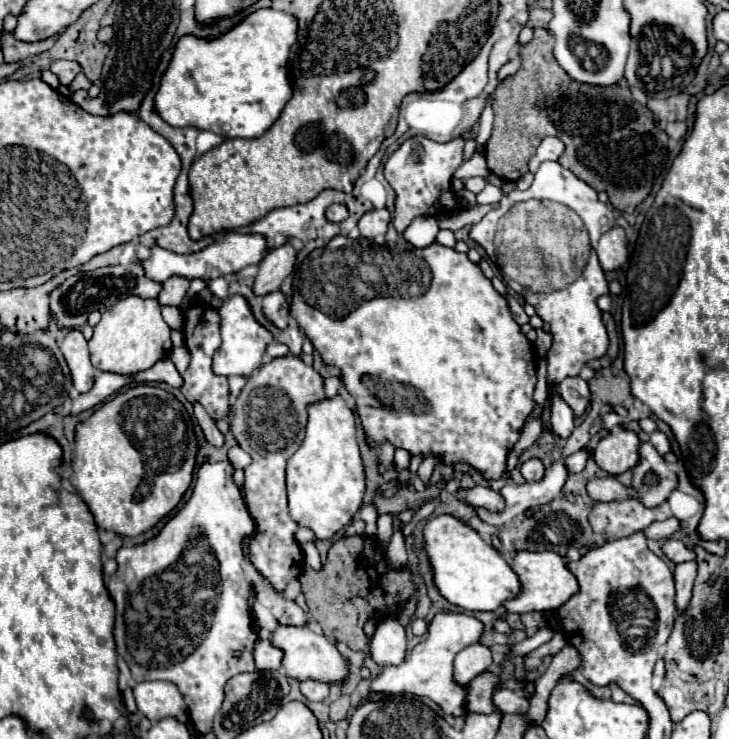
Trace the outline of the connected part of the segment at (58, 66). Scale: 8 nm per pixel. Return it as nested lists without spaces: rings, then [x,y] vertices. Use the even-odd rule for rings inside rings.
[[[54,61],[50,69],[58,75],[62,85],[71,83],[76,75],[81,72],[80,65],[75,61]]]

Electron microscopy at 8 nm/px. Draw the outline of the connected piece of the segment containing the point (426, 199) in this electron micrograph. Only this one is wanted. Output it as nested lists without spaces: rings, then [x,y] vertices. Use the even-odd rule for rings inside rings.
[[[412,137],[400,145],[396,153],[390,155],[388,163],[384,165],[384,177],[390,187],[396,191],[396,215],[394,227],[398,235],[412,223],[412,219],[420,215],[438,215],[442,211],[454,211],[458,207],[454,193],[450,191],[450,179],[454,171],[462,165],[462,149],[464,139],[454,139],[450,143],[434,143],[424,137]],[[414,145],[422,147],[422,153],[414,153]]]

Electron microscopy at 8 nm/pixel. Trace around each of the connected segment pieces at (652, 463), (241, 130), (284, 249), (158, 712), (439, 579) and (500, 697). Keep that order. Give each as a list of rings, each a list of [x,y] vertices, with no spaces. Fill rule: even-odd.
[[[642,443],[638,453],[640,461],[632,469],[630,489],[636,493],[636,499],[642,501],[646,507],[658,507],[676,489],[678,479],[650,443]]]
[[[258,9],[248,15],[230,33],[218,39],[196,39],[186,35],[178,41],[168,71],[162,77],[160,91],[156,95],[156,111],[164,121],[174,127],[198,127],[218,129],[226,137],[254,139],[264,135],[280,117],[282,107],[292,99],[294,87],[288,77],[288,57],[298,33],[298,19],[286,11]]]
[[[290,243],[276,247],[260,263],[260,271],[254,281],[254,295],[264,297],[272,291],[278,291],[282,281],[292,273],[296,263],[296,249]]]
[[[142,681],[134,687],[134,699],[138,709],[150,719],[162,719],[162,717],[176,717],[178,721],[186,723],[186,703],[170,681]]]
[[[452,515],[432,517],[424,529],[424,549],[432,567],[432,577],[438,593],[452,605],[468,611],[496,611],[498,605],[520,593],[518,575],[510,565],[488,545],[470,525]]]
[[[498,691],[494,695],[494,705],[504,713],[526,713],[528,699],[516,691]]]

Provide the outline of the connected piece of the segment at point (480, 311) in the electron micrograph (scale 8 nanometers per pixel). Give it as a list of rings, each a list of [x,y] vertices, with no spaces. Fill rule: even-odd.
[[[336,235],[326,247],[314,249],[294,271],[294,281],[292,281],[294,293],[292,293],[292,301],[290,301],[290,315],[298,321],[300,329],[306,331],[306,337],[318,349],[324,363],[334,365],[342,371],[346,391],[350,391],[356,397],[356,409],[358,409],[362,425],[368,433],[370,443],[380,445],[382,441],[388,439],[394,443],[394,447],[402,447],[402,449],[410,451],[412,455],[416,455],[416,453],[422,453],[424,457],[438,455],[444,463],[466,461],[468,465],[478,469],[486,479],[498,479],[506,471],[506,457],[508,457],[510,449],[516,445],[516,441],[522,433],[524,421],[528,419],[528,415],[534,409],[532,393],[534,393],[534,385],[536,385],[536,363],[534,363],[534,349],[532,349],[530,341],[526,341],[526,355],[518,355],[518,351],[514,351],[514,355],[510,355],[510,319],[512,319],[512,315],[510,315],[508,303],[492,287],[490,279],[484,277],[480,267],[466,257],[466,253],[458,253],[458,251],[438,245],[438,243],[432,243],[424,249],[413,249],[410,244],[398,243],[394,253],[390,251],[386,261],[388,261],[388,267],[378,267],[378,245],[374,245],[366,239],[356,239],[356,241],[352,239],[350,241],[348,237]],[[388,287],[392,287],[392,295],[386,295]]]

